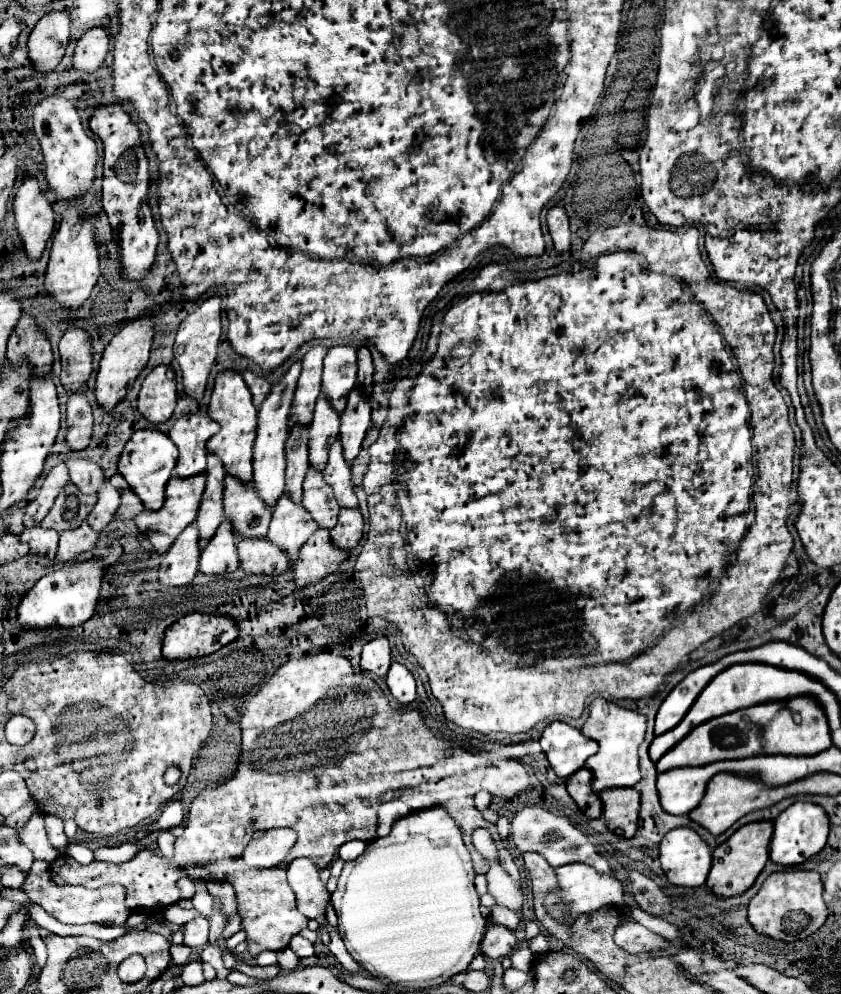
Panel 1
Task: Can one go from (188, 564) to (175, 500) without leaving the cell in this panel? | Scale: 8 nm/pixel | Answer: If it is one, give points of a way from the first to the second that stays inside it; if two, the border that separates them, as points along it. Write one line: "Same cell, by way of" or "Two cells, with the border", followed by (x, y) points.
Two cells, with the border (163, 555), (172, 546), (172, 543), (176, 541), (177, 536), (188, 525), (195, 522)

